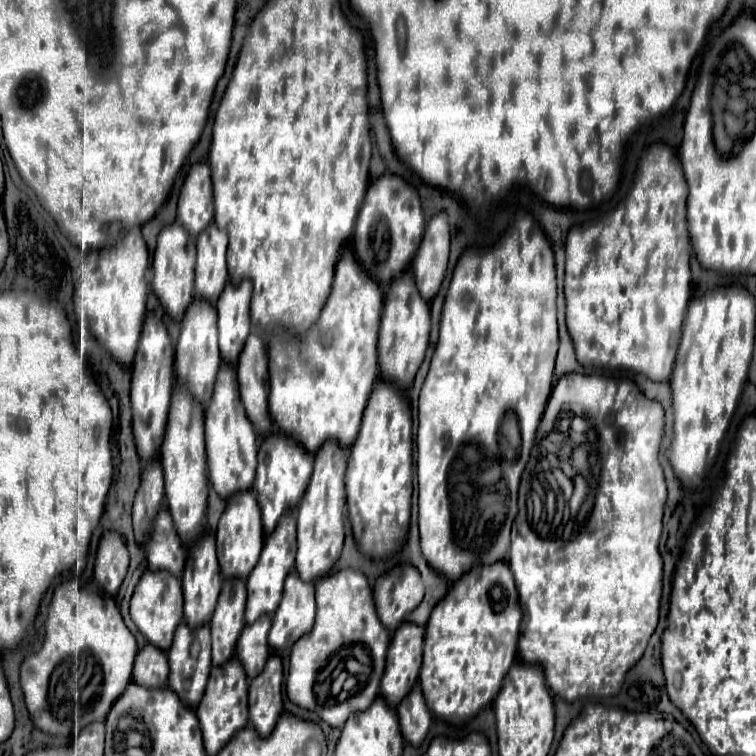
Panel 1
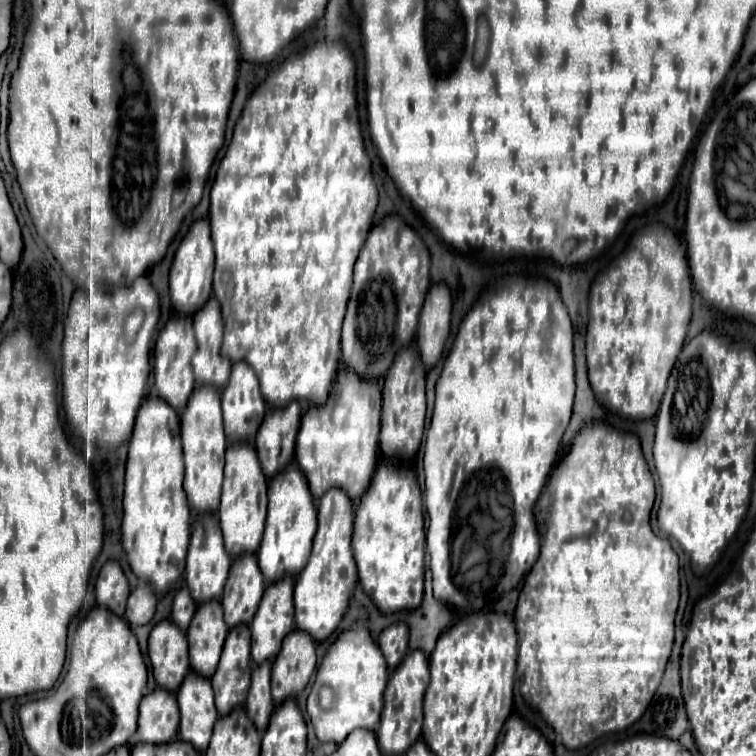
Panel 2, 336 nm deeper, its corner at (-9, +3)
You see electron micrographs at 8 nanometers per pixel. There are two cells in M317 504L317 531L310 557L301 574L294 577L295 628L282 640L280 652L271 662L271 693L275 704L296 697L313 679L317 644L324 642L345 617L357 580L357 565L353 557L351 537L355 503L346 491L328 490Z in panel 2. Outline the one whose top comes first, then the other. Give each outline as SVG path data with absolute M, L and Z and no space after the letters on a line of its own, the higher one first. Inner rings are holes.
M328 490L317 504L317 531L310 557L301 574L294 577L295 629L306 631L315 642L324 642L345 617L357 580L351 537L355 503L346 491Z
M295 628L282 640L280 652L271 662L271 693L275 704L296 697L313 679L317 644L306 631Z

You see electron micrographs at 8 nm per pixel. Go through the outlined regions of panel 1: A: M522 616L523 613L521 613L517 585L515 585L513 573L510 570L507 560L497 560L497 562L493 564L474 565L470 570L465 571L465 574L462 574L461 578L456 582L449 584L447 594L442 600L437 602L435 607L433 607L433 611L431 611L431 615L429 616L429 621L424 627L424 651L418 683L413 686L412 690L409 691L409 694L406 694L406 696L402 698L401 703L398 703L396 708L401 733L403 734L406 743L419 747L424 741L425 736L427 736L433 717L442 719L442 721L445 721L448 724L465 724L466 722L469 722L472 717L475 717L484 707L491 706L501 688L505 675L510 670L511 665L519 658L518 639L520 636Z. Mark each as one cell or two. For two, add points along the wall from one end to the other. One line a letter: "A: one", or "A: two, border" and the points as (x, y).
A: two, border (419, 683), (428, 710), (433, 716)

